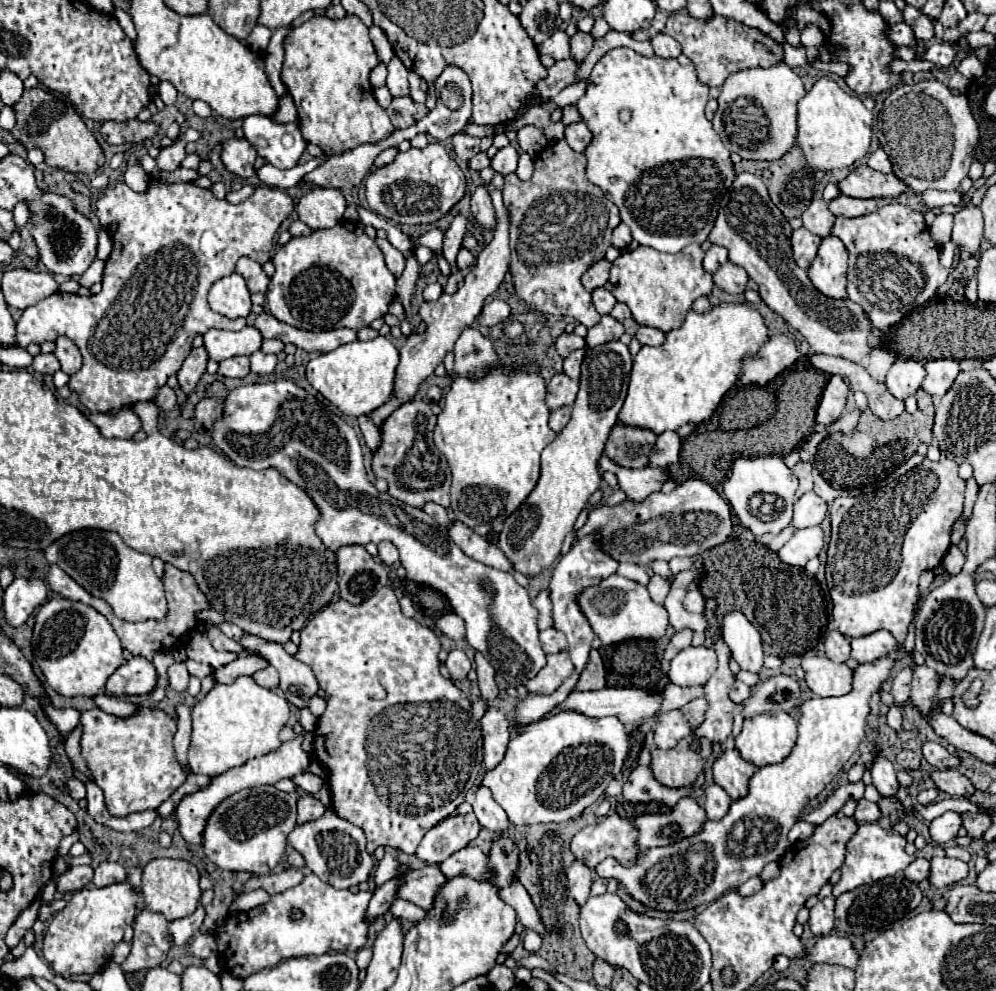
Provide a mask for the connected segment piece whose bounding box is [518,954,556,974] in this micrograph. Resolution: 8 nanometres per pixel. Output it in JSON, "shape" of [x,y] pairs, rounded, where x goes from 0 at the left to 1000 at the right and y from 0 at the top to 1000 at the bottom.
{"shape":[[[532,963],[530,967],[526,967],[526,969],[522,969],[520,971],[520,975],[528,975],[530,979],[536,979],[536,977],[544,977],[546,981],[550,981],[550,983],[558,983],[558,977],[550,971],[550,969],[546,969],[544,965],[540,965],[540,963]]]}

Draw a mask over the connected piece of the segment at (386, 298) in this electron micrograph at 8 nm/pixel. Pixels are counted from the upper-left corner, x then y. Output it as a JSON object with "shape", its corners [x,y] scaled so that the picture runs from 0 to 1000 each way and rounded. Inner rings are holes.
{"shape":[[[343,222],[335,230],[317,232],[311,238],[293,240],[289,246],[277,252],[273,266],[277,268],[277,274],[267,295],[269,313],[279,323],[303,333],[323,335],[323,333],[335,333],[335,331],[351,331],[357,335],[365,329],[371,329],[373,323],[384,321],[390,315],[390,307],[398,299],[396,276],[388,270],[384,252],[378,248],[373,240],[369,240],[363,234],[361,226]]]}

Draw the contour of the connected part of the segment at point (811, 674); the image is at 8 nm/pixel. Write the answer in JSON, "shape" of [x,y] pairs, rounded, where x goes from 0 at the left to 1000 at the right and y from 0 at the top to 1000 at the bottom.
{"shape":[[[807,662],[805,676],[809,678],[811,694],[821,702],[847,702],[855,696],[855,676],[849,670],[839,670],[829,662]]]}

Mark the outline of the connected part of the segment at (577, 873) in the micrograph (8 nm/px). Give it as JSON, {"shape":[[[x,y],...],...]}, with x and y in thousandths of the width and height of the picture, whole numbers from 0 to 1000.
{"shape":[[[576,868],[576,872],[568,880],[570,884],[570,898],[574,906],[580,912],[586,912],[588,906],[592,904],[592,892],[594,892],[594,880],[584,868]]]}

